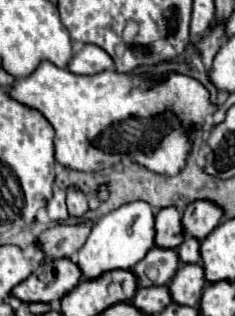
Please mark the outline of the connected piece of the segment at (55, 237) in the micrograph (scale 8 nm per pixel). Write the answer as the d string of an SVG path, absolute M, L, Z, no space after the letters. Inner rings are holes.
M85 220L73 226L67 224L57 224L49 230L45 230L37 242L43 244L43 250L47 254L49 260L55 258L75 258L75 254L79 252L79 248L85 244L89 232L91 232L93 222Z

